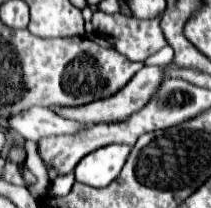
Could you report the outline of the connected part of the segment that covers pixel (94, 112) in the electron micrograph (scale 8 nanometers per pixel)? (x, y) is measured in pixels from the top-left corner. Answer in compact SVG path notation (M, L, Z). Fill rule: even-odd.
M143 67L135 77L109 99L97 99L97 103L85 103L85 107L49 107L65 119L79 123L113 123L123 121L131 113L139 111L157 91L163 81L159 67Z

